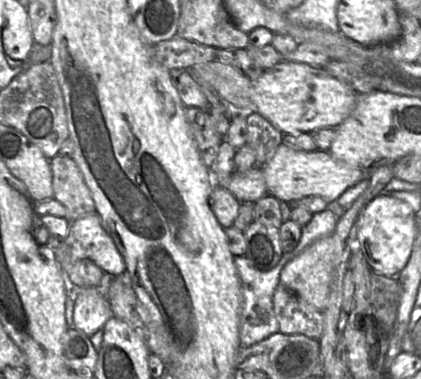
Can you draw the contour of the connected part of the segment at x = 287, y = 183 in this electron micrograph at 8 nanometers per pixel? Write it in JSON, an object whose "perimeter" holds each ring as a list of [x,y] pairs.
{"perimeter":[[[283,143],[272,158],[260,167],[268,195],[287,203],[311,196],[321,197],[331,203],[337,201],[348,188],[368,178],[366,171],[335,159],[329,151],[300,151]]]}

